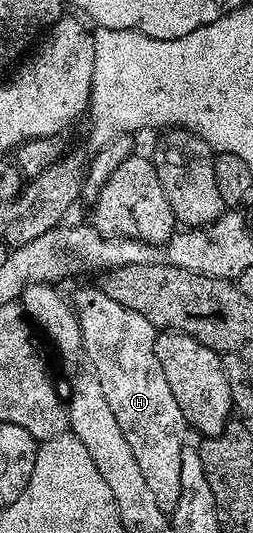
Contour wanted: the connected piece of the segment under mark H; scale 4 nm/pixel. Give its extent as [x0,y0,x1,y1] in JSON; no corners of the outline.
[75,289,187,513]

